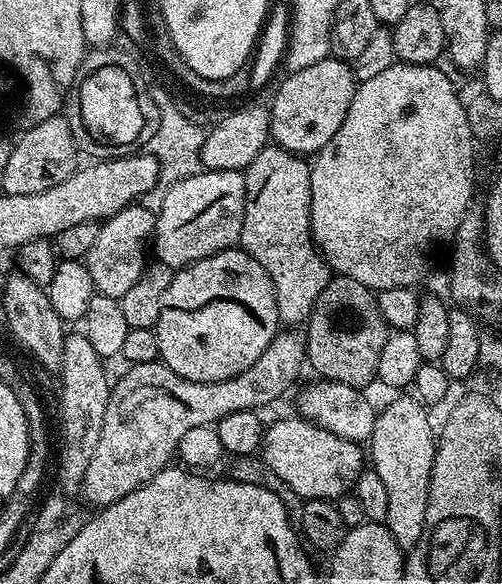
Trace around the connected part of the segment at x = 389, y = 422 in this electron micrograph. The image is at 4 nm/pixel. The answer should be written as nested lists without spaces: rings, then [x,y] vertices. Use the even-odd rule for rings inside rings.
[[[414,395],[396,396],[399,397],[381,408],[376,415],[369,441],[369,464],[377,478],[385,482],[385,491],[389,494],[389,514],[385,521],[387,528],[400,548],[409,550],[421,538],[425,526],[437,432],[434,427],[431,429],[428,409]]]

